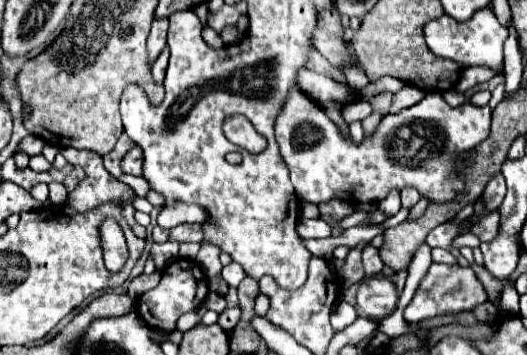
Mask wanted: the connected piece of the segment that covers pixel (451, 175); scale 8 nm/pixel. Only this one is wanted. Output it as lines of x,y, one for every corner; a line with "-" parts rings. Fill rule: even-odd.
298,87
294,91
290,91
288,101
282,109
282,113
276,119
276,137
278,137
278,145
282,151
282,157
286,159
286,165
290,169
290,179
292,185
296,189
298,199
302,201
310,201
310,203
326,203
330,199
344,199
348,203
376,203
382,201
392,189
394,191
402,191
404,187
414,187
418,189
418,193
422,197
426,197
430,203
448,203
454,201
462,191
464,191
464,169
460,167
460,159
464,153
474,151
482,141
488,139
490,135
490,113
492,109
486,107
476,107
472,103
464,103
460,107
450,107
440,93
426,93
426,97
422,101
418,101
412,107
406,107
398,113
390,113
386,115
380,125
376,127
376,131
372,135
364,135
362,143
354,143
350,135
342,135
340,129
336,127
336,123
318,107
318,103
314,103
312,99
308,99
306,93
302,93
-
414,121
420,123
428,123
430,131
434,135
434,145
438,145
438,151
434,151
432,155
428,153
426,159
420,159
416,163
402,163
402,161
392,161
388,159
388,147
390,147
390,139
394,137
396,129
402,125
412,125

